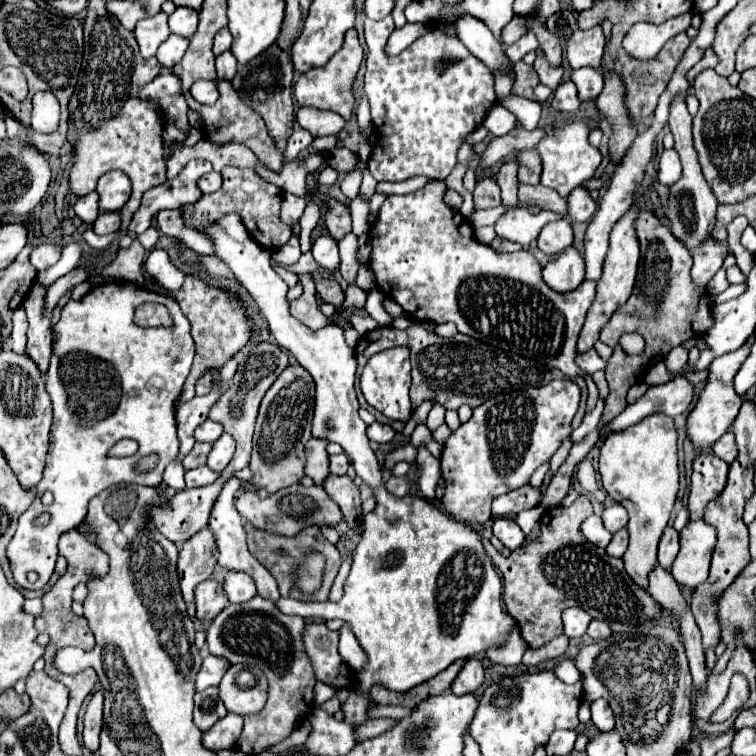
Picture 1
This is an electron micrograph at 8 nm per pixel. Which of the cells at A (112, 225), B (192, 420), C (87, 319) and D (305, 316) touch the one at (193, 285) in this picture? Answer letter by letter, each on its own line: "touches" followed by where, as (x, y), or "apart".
A: apart
B: touches (186, 401)
C: touches (193, 341)
D: apart

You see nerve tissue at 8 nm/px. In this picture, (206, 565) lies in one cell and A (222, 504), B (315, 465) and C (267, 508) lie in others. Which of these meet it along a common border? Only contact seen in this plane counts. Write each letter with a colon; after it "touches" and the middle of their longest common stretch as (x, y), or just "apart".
A: touches (214, 535)
B: apart
C: apart

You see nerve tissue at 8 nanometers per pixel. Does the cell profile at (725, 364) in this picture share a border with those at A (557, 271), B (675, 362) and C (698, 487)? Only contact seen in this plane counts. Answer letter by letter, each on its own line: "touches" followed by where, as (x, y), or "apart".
A: apart
B: apart
C: touches (704, 451)

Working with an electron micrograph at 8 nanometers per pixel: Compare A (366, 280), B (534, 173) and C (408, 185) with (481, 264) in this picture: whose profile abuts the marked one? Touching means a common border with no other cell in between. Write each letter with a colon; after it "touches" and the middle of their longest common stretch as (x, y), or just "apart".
A: touches (372, 274)
B: apart
C: touches (410, 192)

